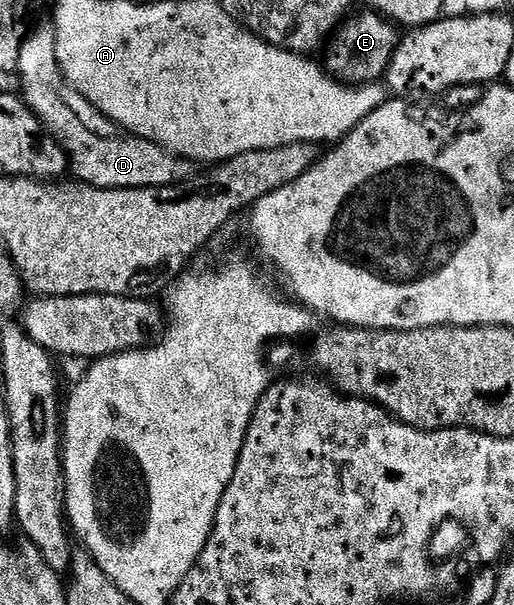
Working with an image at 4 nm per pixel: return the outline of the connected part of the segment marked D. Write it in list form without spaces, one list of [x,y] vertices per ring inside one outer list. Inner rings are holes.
[[[51,25],[40,26],[25,37],[16,74],[20,78],[19,93],[25,104],[36,113],[36,119],[44,125],[52,139],[64,149],[71,173],[87,186],[107,190],[158,188],[173,186],[178,179],[193,177],[194,166],[188,159],[177,158],[145,138],[135,138],[98,112],[86,96],[65,82],[56,63],[56,35]]]

